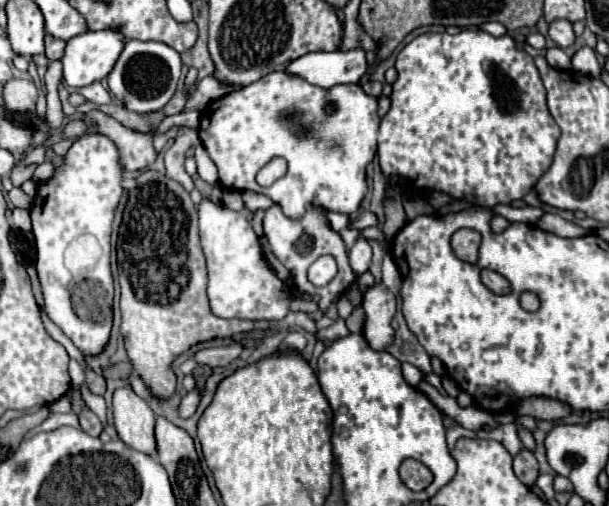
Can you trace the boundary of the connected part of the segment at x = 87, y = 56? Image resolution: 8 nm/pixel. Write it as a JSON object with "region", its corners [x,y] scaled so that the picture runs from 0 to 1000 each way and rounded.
{"region":[[[167,57],[167,61],[144,61],[144,65],[135,65],[135,69],[125,69],[118,73],[112,85],[108,85],[108,101],[105,101],[105,113],[102,113],[102,125],[105,125],[105,164],[122,172],[122,176],[131,176],[131,172],[141,172],[154,160],[164,160],[171,156],[194,109],[200,105],[200,93],[207,89],[204,81],[204,69],[190,57]]]}

